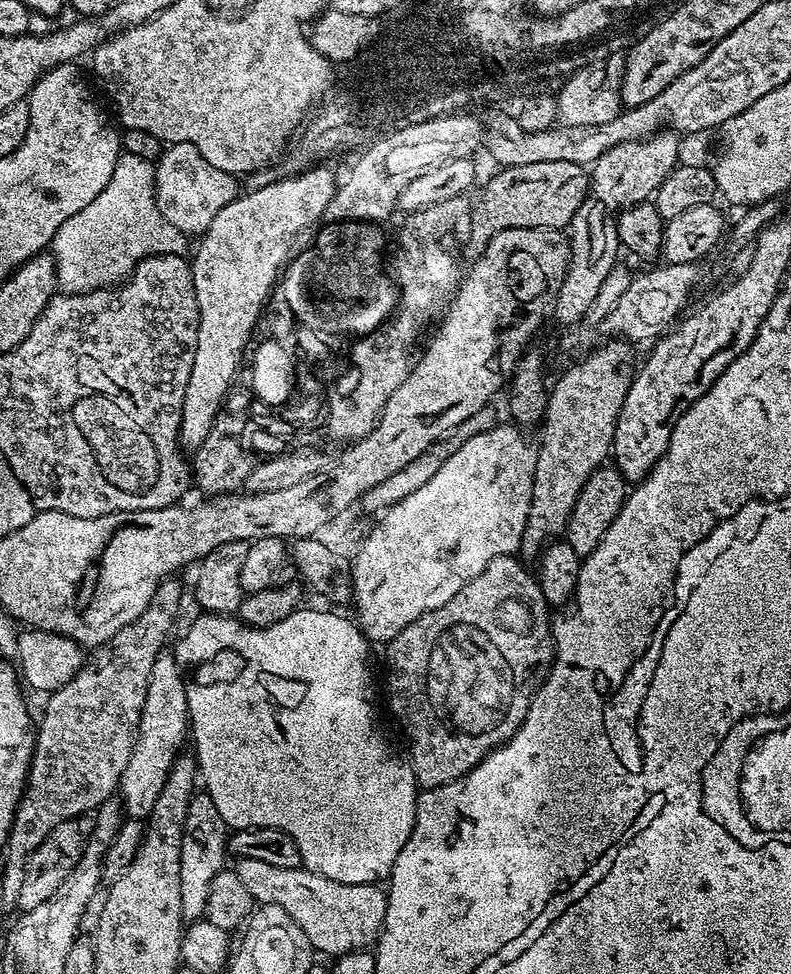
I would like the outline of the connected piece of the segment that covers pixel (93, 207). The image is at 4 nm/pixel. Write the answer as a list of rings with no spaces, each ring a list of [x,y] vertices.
[[[121,155],[102,194],[98,194],[90,206],[62,222],[50,245],[61,293],[111,288],[127,280],[141,260],[149,256],[174,256],[185,251],[186,236],[159,212],[155,176],[153,161]]]

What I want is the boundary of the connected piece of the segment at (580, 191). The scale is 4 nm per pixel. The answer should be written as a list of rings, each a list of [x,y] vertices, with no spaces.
[[[530,162],[526,166],[501,167],[484,184],[480,201],[472,212],[472,240],[483,246],[507,228],[567,229],[576,211],[590,194],[585,165],[574,162]]]

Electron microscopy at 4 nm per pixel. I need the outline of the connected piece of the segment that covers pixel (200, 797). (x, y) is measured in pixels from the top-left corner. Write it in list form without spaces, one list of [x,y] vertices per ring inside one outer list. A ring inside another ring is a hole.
[[[200,790],[193,795],[186,810],[186,822],[182,830],[182,914],[185,921],[193,922],[203,917],[206,898],[210,895],[210,882],[219,872],[225,871],[224,859],[229,859],[228,823],[218,814],[214,798]]]

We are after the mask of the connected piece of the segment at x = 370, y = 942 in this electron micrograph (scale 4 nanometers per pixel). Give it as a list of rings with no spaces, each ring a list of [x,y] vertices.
[[[239,859],[234,871],[239,874],[241,881],[247,886],[255,903],[282,906],[286,910],[286,914],[289,914],[290,918],[294,918],[294,922],[298,922],[298,926],[302,926],[306,938],[310,938],[312,947],[317,953],[325,952],[329,958],[345,956],[347,952],[371,949],[380,939],[380,931],[384,929],[388,898],[387,891],[377,883],[338,882],[337,879],[326,878],[325,875],[302,866],[294,870],[287,870],[254,859]]]

